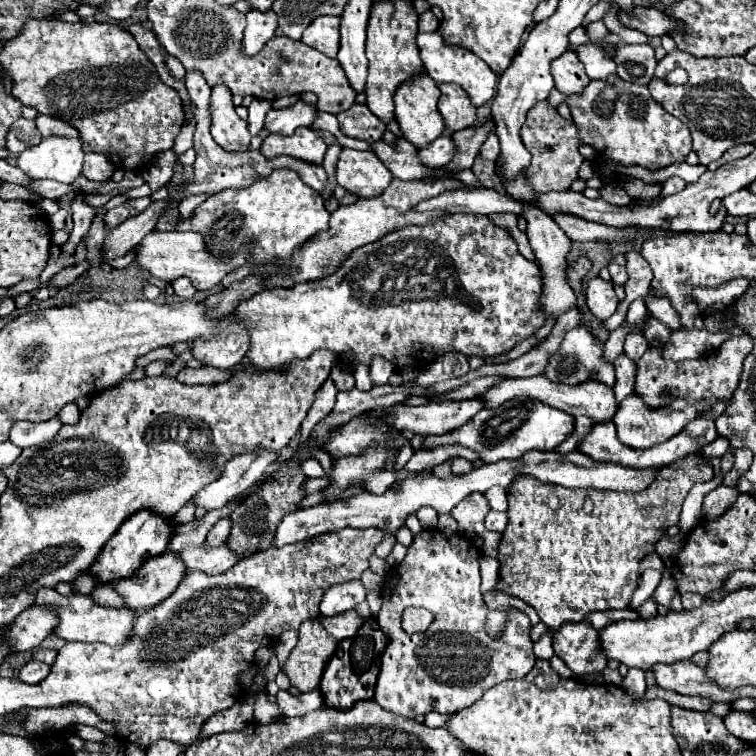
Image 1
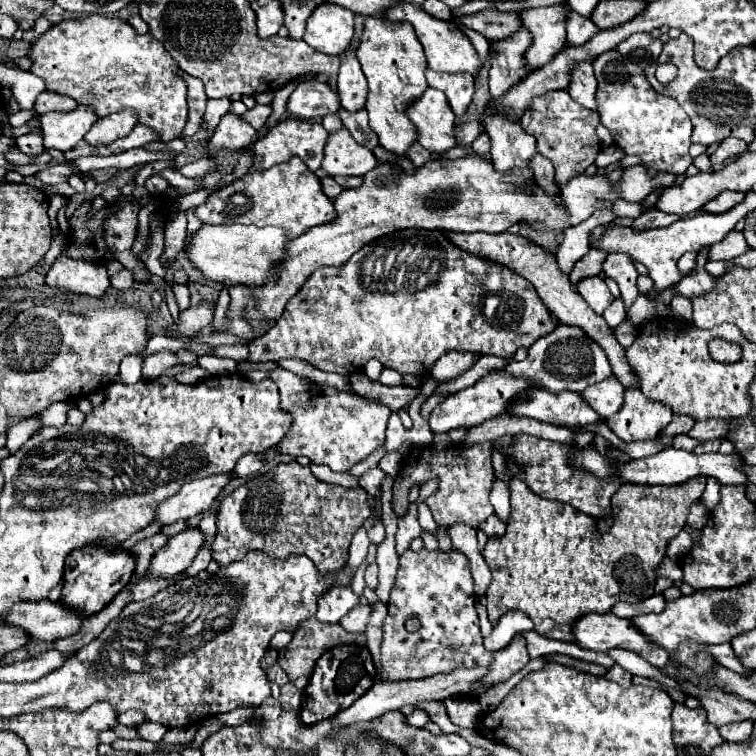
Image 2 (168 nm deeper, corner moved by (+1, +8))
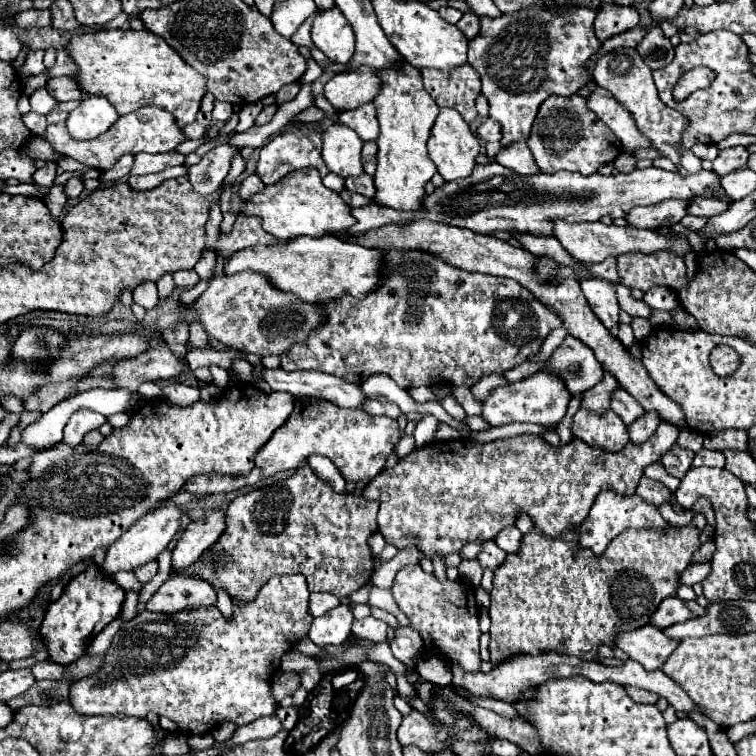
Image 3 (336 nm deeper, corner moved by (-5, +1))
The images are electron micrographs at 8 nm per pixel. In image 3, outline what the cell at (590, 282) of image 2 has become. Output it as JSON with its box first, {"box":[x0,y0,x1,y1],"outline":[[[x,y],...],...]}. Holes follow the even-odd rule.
{"box":[581,279,619,329],"outline":[[[583,279],[581,281],[583,295],[587,297],[593,313],[599,317],[599,321],[611,329],[619,321],[619,303],[615,297],[613,283],[605,279]]]}

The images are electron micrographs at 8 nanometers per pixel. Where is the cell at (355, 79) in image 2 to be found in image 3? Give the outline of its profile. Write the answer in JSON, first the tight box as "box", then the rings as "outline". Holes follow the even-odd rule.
{"box":[339,101,379,141],"outline":[[[371,101],[357,109],[339,113],[339,121],[351,127],[363,141],[375,141],[379,135],[379,125],[375,121],[375,105]]]}

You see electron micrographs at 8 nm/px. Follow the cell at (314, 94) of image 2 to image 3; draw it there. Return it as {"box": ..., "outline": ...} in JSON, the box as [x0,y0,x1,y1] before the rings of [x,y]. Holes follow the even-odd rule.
{"box":[325,69,379,111],"outline":[[[357,69],[335,75],[325,85],[325,99],[337,111],[357,109],[357,105],[373,101],[377,91],[379,91],[379,79],[375,77],[375,69]]]}

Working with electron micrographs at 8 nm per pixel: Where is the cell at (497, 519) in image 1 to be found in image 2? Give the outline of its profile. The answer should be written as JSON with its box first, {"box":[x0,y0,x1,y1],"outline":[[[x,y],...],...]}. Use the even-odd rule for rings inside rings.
{"box":[479,514,507,538],"outline":[[[495,514],[489,516],[489,518],[479,526],[479,530],[483,530],[487,538],[501,538],[501,536],[505,534],[505,528],[507,528],[507,526],[505,526]]]}

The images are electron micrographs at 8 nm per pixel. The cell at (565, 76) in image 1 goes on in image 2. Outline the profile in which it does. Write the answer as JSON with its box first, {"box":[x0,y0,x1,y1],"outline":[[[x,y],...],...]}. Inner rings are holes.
{"box":[567,62,597,110],"outline":[[[579,62],[577,68],[571,72],[571,82],[567,92],[571,94],[571,98],[581,104],[583,108],[589,110],[597,110],[597,102],[595,102],[595,92],[597,92],[597,80],[593,76],[593,66],[591,62]]]}

